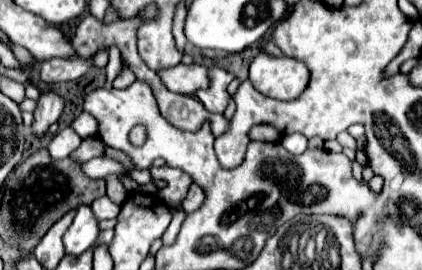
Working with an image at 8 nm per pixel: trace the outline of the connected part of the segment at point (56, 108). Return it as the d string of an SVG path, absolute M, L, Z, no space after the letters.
M52 91L42 93L38 107L34 109L34 123L32 123L32 133L34 135L44 135L48 133L50 125L58 121L64 109L64 99Z

